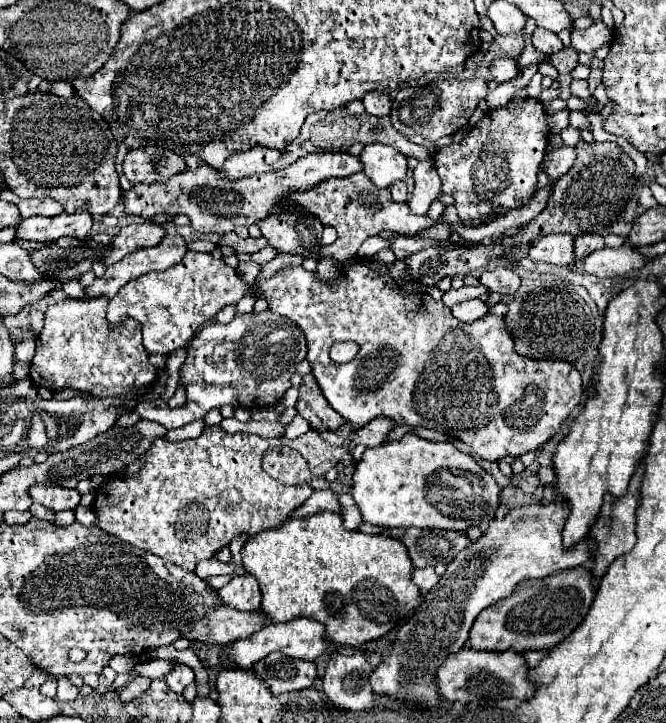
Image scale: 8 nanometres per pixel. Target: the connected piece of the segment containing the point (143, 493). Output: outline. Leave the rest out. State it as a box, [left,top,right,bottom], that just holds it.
[93,426,345,572]

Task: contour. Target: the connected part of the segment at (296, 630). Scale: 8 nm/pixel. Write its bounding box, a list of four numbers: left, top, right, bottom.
[225,618,327,668]

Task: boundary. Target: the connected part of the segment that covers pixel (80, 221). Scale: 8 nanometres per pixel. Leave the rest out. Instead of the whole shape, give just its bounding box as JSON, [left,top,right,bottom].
[17,212,93,240]

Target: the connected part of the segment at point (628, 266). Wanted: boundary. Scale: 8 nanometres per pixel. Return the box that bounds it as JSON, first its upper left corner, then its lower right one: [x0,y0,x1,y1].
[575,244,647,278]

